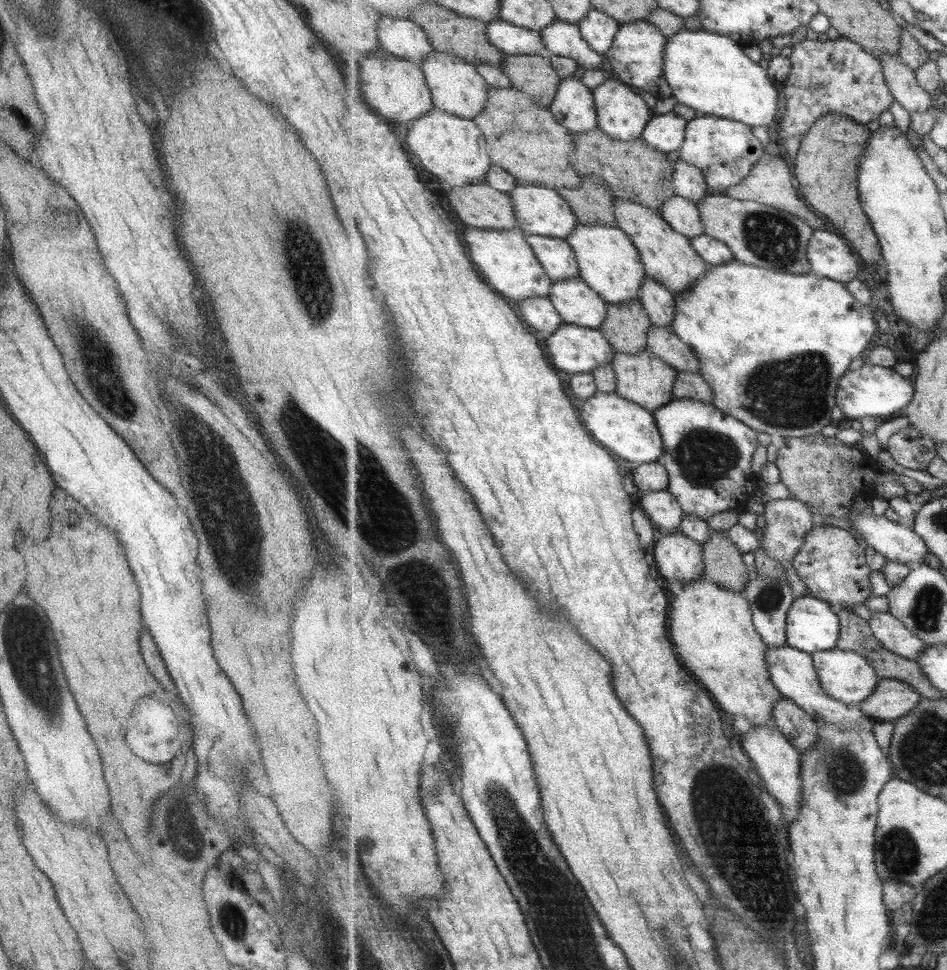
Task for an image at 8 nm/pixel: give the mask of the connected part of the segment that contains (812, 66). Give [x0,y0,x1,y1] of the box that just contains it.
[777,36,894,138]

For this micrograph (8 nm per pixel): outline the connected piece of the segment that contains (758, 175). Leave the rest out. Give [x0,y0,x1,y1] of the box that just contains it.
[725,154,825,229]

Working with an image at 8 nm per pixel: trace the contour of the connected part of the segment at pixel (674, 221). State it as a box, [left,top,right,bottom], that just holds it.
[661,194,706,239]

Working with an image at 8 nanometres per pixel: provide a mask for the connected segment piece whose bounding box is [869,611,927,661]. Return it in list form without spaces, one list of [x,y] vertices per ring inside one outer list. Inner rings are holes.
[[[889,611],[871,613],[869,621],[873,634],[884,647],[903,658],[916,661],[925,652],[926,642],[911,632],[911,629],[908,629],[898,617]]]

